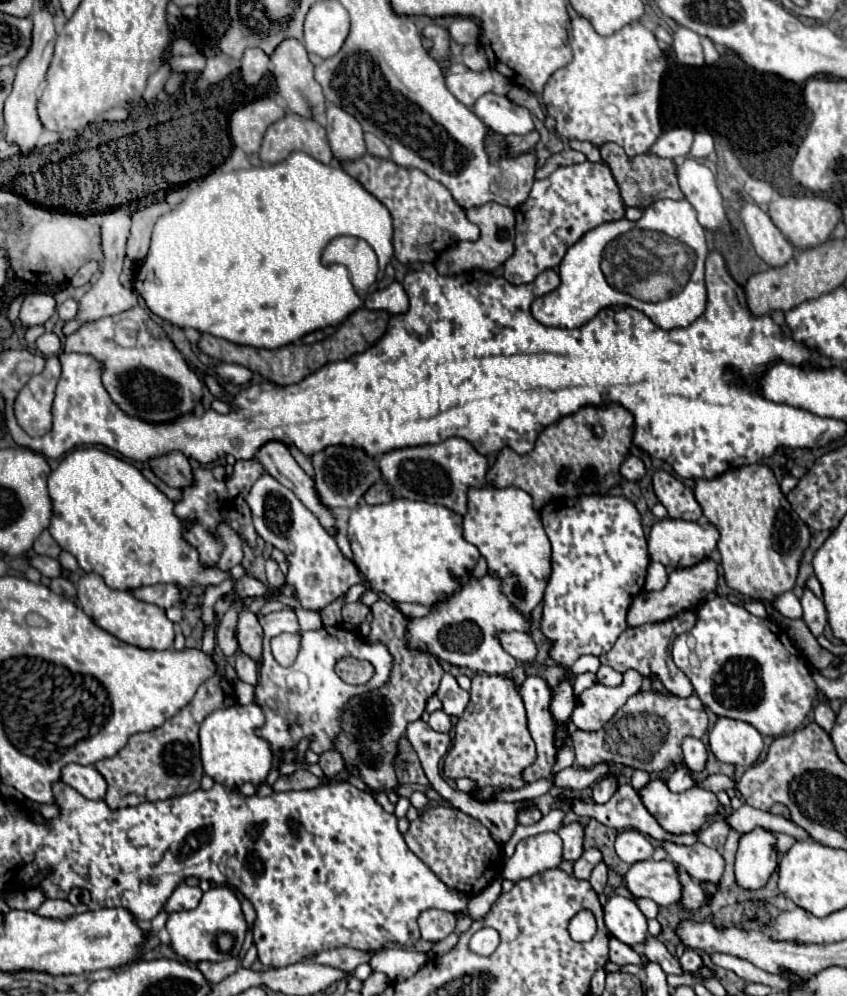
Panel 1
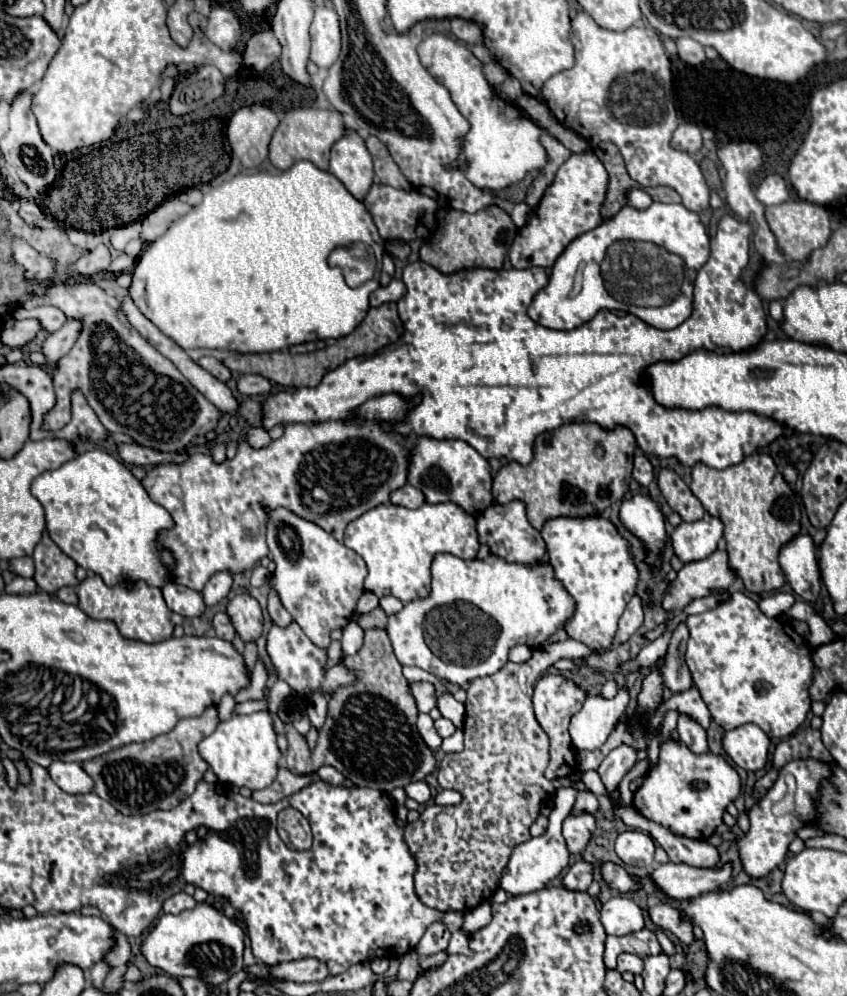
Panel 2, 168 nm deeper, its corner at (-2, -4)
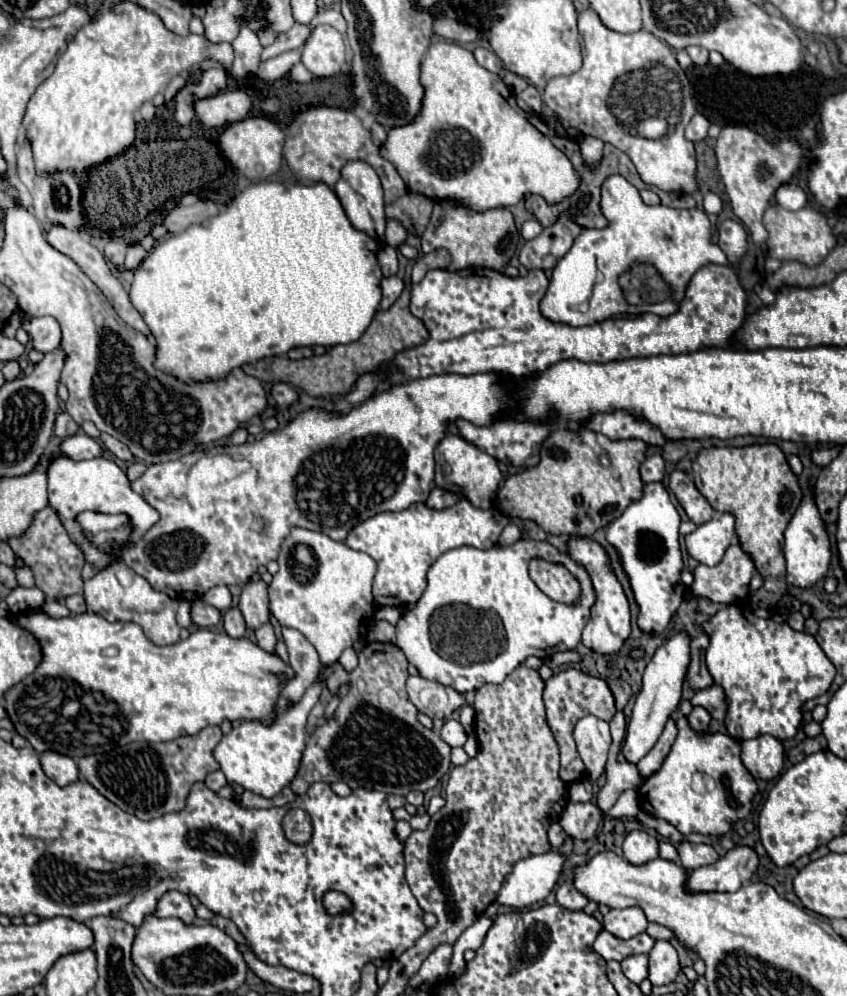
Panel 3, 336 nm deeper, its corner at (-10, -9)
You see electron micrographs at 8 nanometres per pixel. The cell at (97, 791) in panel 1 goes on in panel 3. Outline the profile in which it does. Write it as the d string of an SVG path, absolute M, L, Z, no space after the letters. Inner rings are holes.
M46 752L46 754L40 754L40 762L42 762L42 770L46 772L46 776L54 780L58 786L74 784L80 778L78 764L72 758L66 758L54 752Z

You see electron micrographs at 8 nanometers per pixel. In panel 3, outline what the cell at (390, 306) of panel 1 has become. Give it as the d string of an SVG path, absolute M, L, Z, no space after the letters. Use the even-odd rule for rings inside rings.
M398 276L384 278L382 280L382 304L380 304L380 308L388 310L398 300L402 290L404 290L404 282Z

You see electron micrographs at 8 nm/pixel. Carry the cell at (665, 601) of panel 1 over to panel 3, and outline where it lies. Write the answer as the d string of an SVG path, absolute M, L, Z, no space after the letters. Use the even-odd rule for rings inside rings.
M730 546L716 566L700 564L694 570L694 584L690 594L696 598L710 598L712 602L732 604L748 596L748 584L754 574L754 564L742 548Z

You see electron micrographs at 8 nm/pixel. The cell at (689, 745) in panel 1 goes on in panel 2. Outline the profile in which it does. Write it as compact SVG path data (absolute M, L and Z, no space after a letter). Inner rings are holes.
M688 715L678 717L678 735L680 735L680 741L690 751L694 751L694 753L706 753L708 751L706 731L692 717L688 717Z

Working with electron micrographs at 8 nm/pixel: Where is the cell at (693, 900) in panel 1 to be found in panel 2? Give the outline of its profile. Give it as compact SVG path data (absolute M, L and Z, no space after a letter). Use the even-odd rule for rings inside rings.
M648 901L648 913L650 921L658 927L664 929L668 933L674 933L684 945L692 945L694 943L694 935L692 935L692 925L688 921L682 919L680 909L670 902L651 902Z

